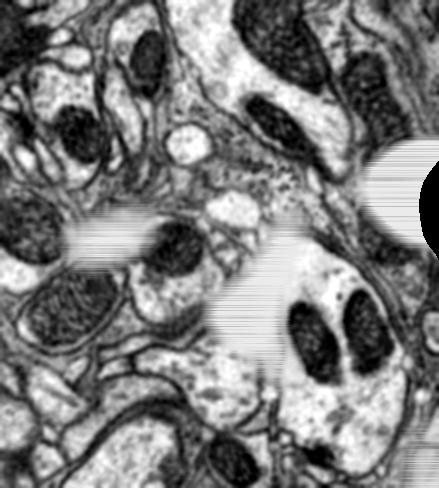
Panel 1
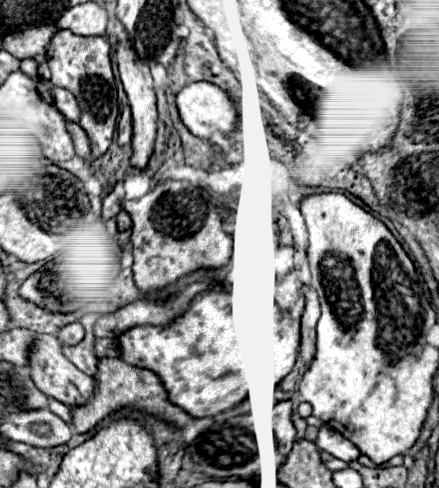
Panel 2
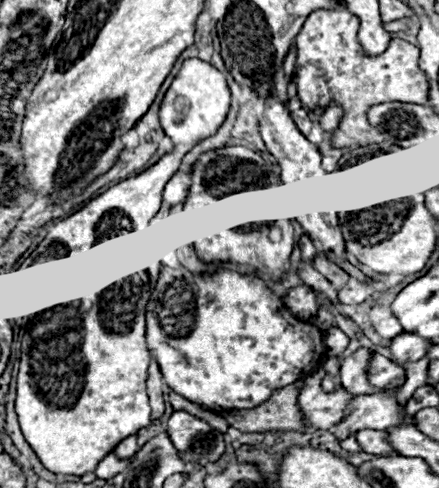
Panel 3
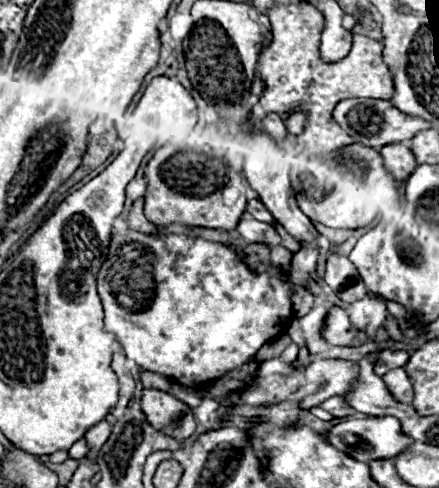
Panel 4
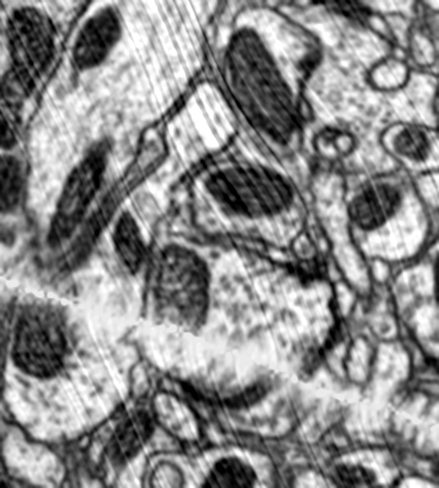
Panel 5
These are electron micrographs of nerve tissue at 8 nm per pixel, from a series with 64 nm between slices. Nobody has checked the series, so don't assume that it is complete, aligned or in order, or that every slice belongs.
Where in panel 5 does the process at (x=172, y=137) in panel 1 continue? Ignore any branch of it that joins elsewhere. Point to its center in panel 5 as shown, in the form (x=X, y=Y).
(x=64, y=380)

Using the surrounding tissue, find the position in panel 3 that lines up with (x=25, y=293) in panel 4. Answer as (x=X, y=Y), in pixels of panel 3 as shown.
(x=67, y=314)

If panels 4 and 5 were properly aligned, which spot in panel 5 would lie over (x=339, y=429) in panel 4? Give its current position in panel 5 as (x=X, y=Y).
(x=346, y=461)

